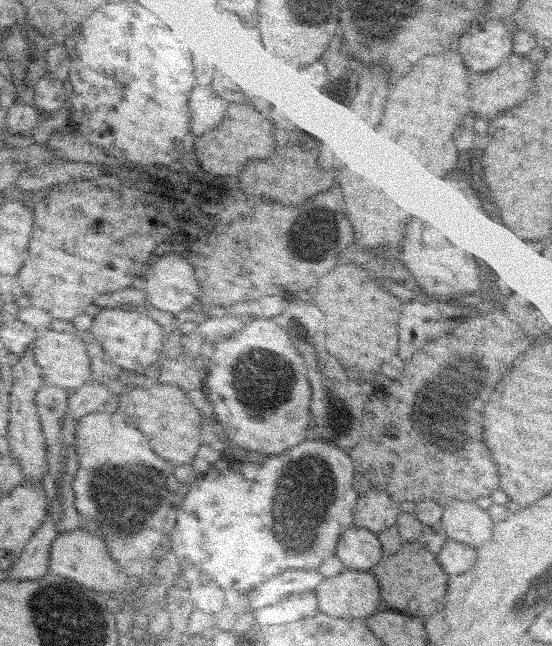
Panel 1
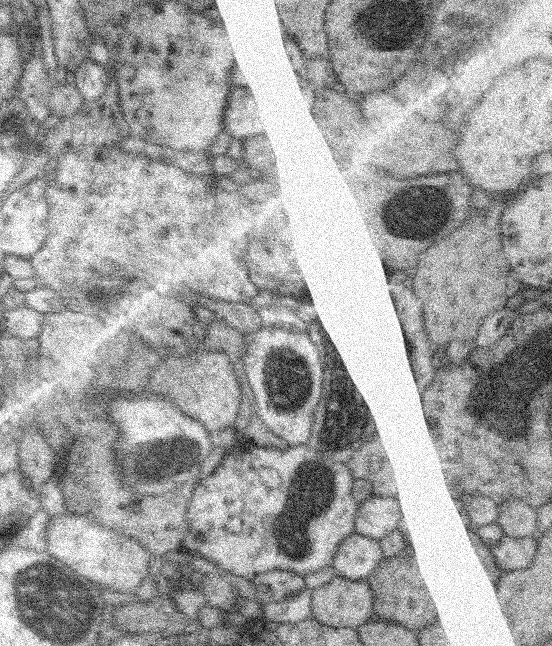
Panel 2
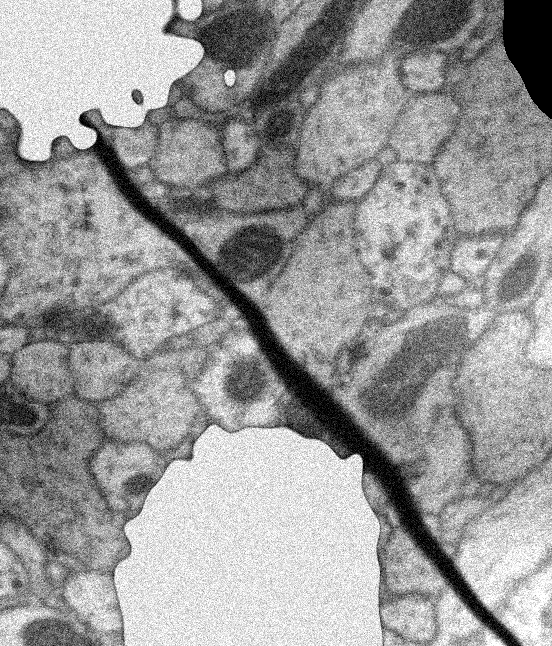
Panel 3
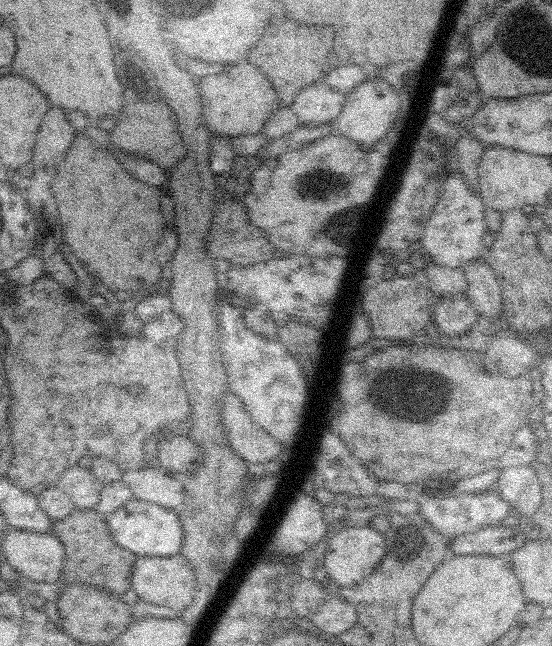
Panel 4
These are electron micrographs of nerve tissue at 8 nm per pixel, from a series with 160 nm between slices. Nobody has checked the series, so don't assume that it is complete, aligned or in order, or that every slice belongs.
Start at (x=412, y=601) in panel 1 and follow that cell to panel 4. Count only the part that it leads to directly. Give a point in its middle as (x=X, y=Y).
(x=91, y=558)

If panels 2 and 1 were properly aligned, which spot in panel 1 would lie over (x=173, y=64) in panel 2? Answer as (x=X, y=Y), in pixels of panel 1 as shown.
(x=129, y=68)

